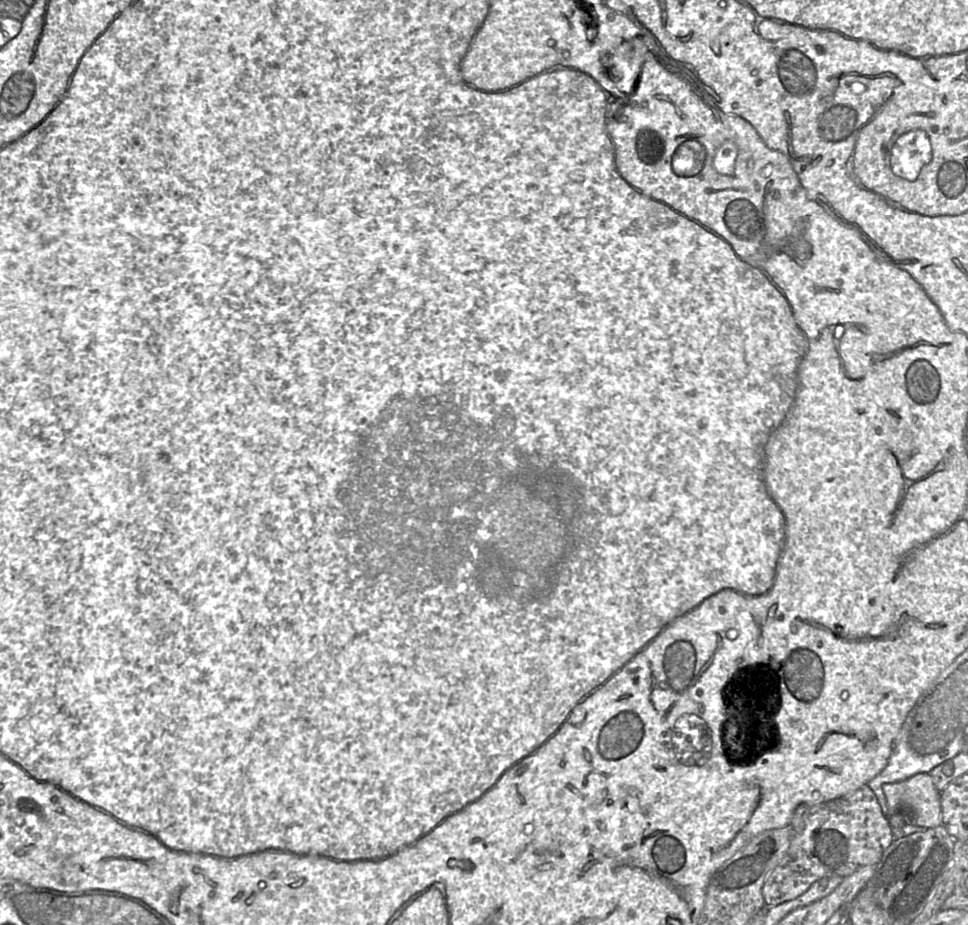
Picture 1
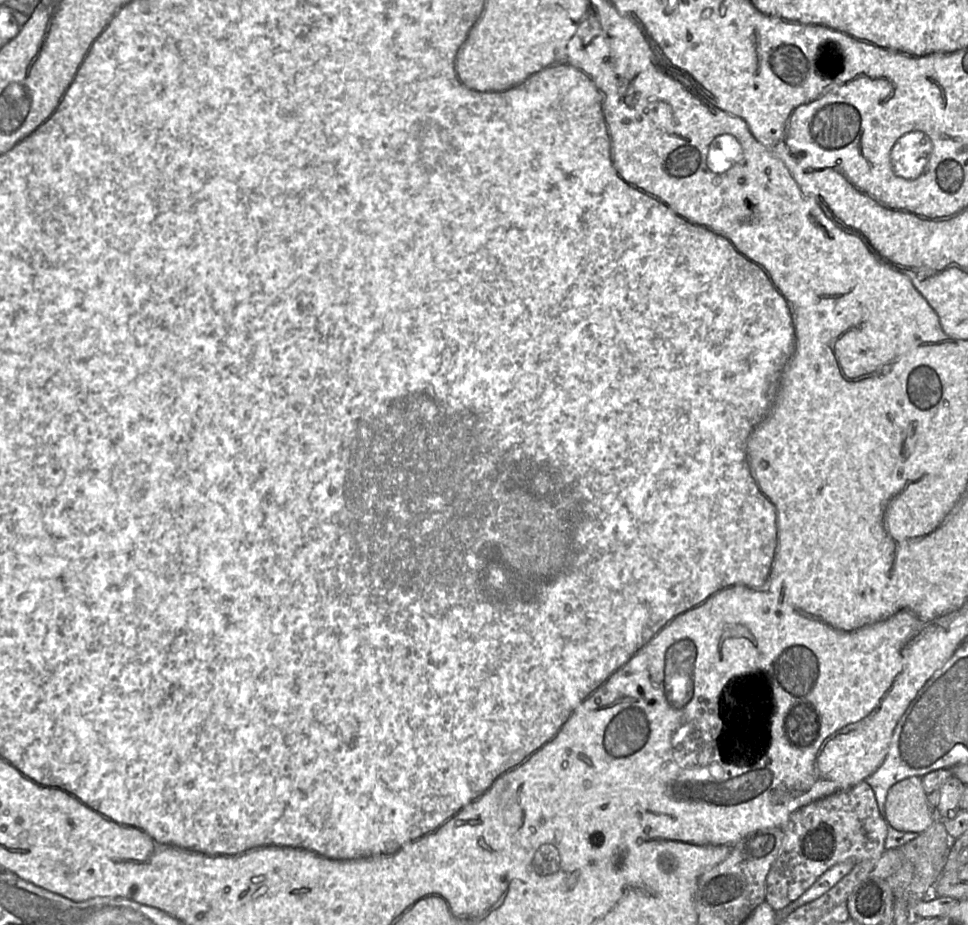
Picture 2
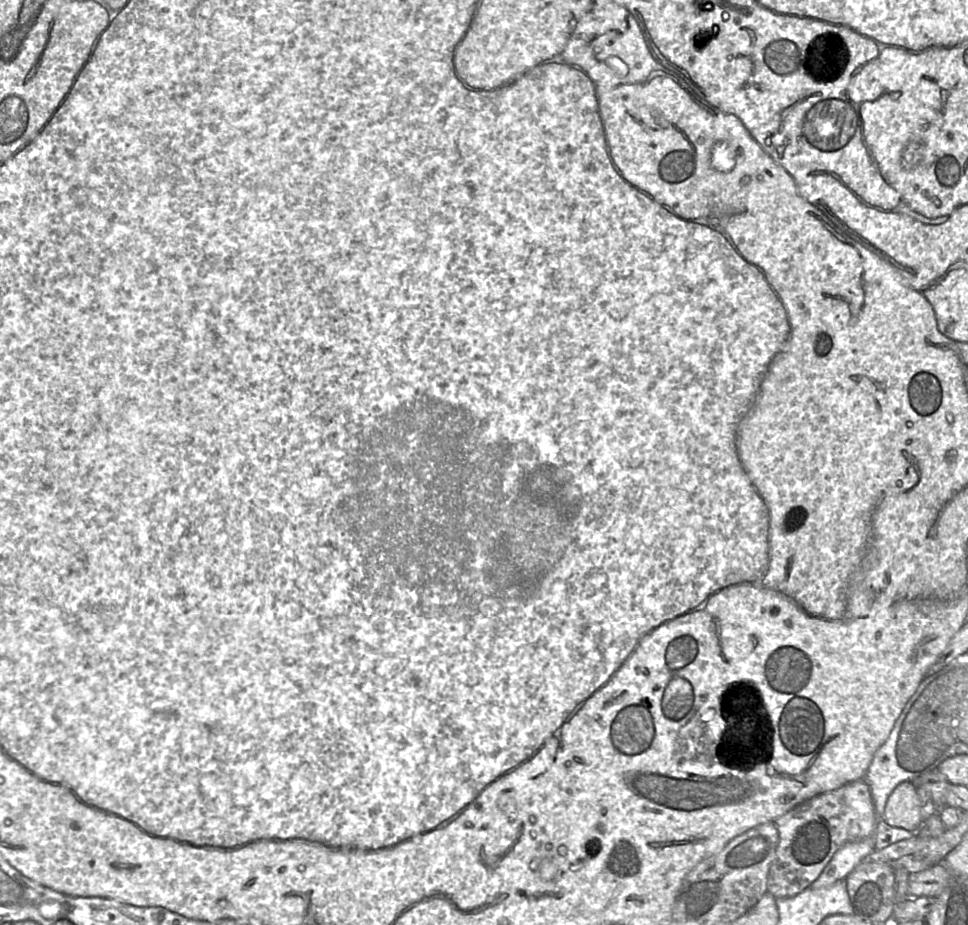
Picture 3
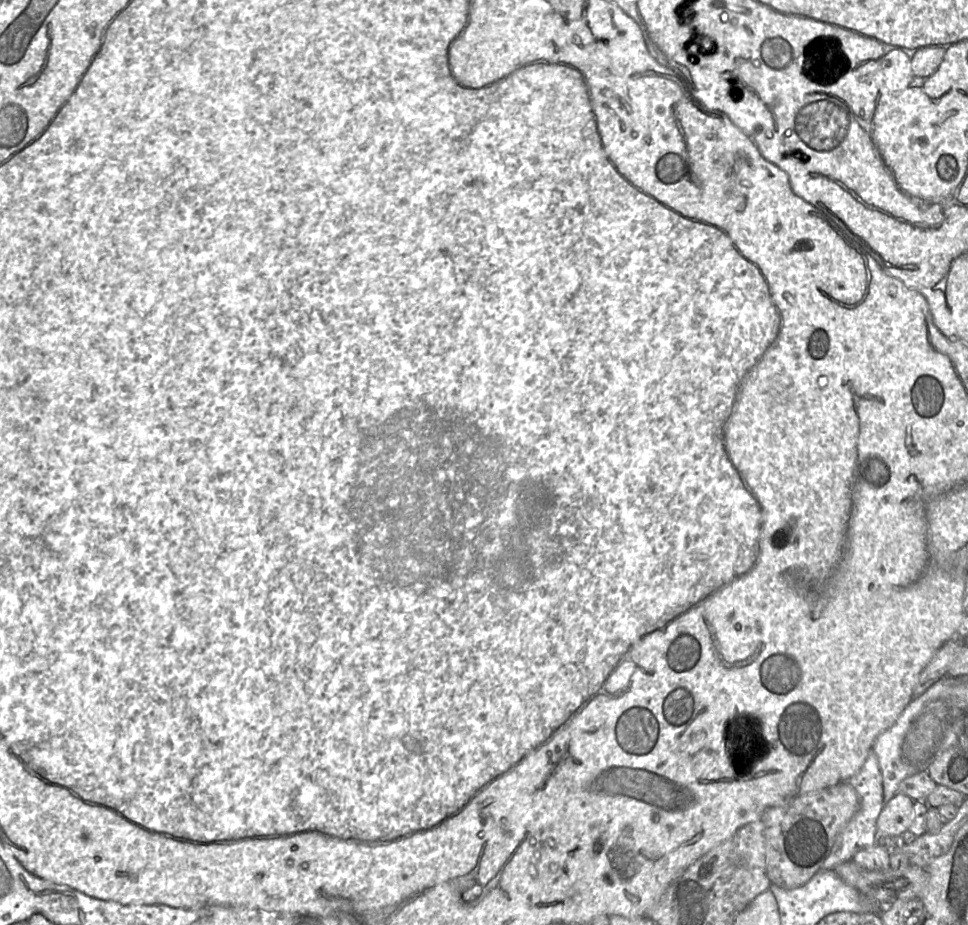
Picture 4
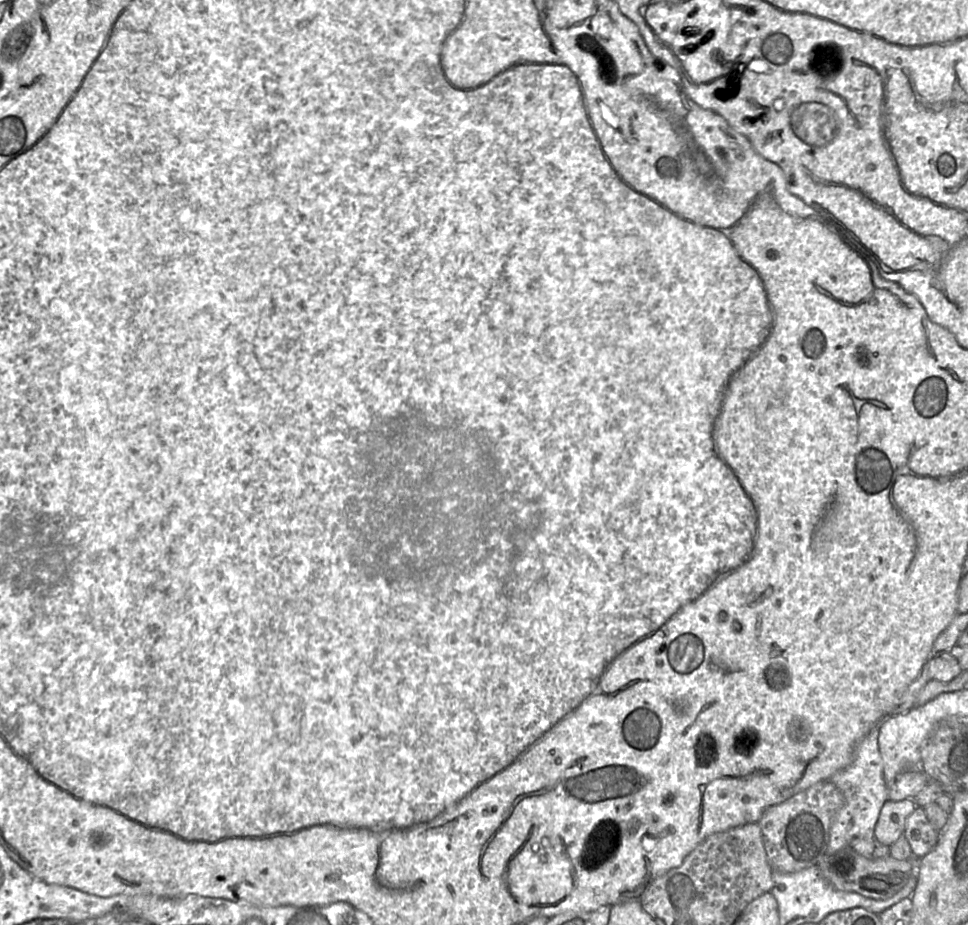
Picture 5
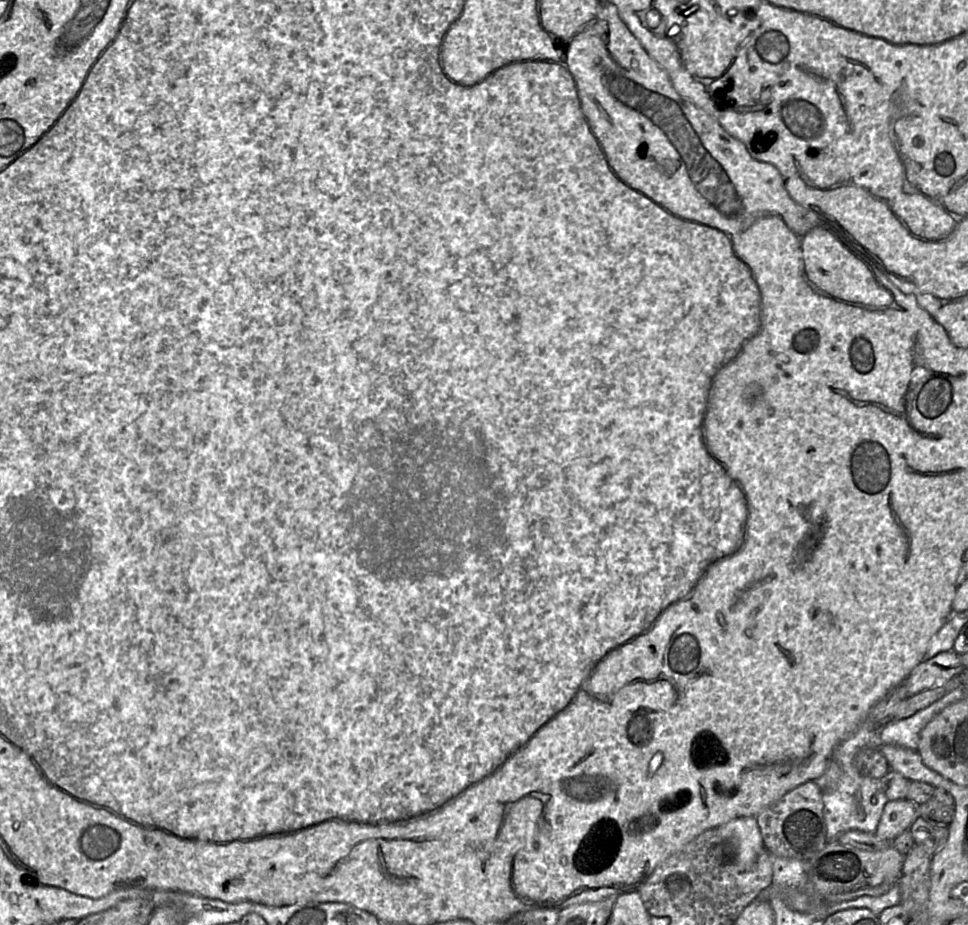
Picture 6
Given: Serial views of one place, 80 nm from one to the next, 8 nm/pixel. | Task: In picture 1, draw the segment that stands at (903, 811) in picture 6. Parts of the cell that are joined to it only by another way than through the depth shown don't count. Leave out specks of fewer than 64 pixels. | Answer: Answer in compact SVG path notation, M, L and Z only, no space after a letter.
M929 773L883 785L888 815L906 811L912 825L934 828L942 824L940 792Z

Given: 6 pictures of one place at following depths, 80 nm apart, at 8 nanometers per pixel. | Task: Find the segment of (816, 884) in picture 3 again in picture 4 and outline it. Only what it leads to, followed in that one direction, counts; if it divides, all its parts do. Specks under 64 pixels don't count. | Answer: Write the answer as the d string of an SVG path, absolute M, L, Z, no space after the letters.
M873 751L869 753L859 772L852 776L847 782L853 786L858 794L859 809L837 835L831 851L822 865L822 868L825 870L833 871L836 866L852 860L861 849L868 848L877 843L876 824L883 809L884 800L881 770L878 758Z

